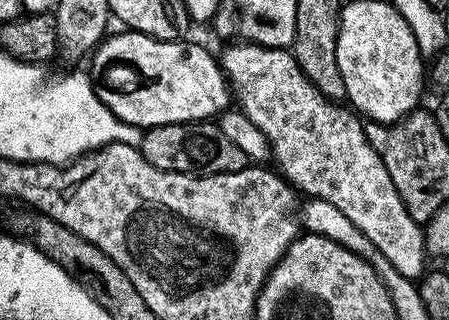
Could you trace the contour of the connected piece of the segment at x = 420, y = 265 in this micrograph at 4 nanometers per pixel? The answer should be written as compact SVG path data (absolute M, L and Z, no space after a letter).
M257 43L226 45L223 47L226 48L223 49L222 55L220 54L222 74L226 76L226 81L230 84L230 89L237 106L248 117L248 121L252 121L252 125L256 125L256 129L260 129L260 133L264 133L264 137L268 137L270 154L273 162L275 164L278 162L276 167L282 178L291 187L301 192L303 196L306 194L306 197L310 199L323 199L328 201L328 205L336 205L336 209L340 209L340 213L344 213L344 217L348 217L348 221L352 221L352 225L356 225L356 229L360 229L360 233L364 233L364 237L368 237L368 241L372 241L372 245L376 245L376 249L380 249L380 253L384 253L384 257L388 257L388 261L392 265L392 269L396 269L396 273L400 273L404 277L415 281L421 280L428 270L428 264L426 264L426 259L428 260L426 236L420 224L412 221L412 217L408 217L408 209L404 209L404 201L400 201L400 193L396 193L396 185L392 185L392 177L388 177L388 169L384 169L384 161L380 161L376 149L372 149L372 145L368 141L363 120L349 106L335 105L331 100L323 97L312 85L312 81L308 81L308 77L304 77L300 65L289 50L280 47L259 47Z

